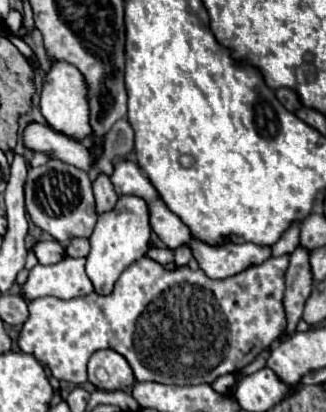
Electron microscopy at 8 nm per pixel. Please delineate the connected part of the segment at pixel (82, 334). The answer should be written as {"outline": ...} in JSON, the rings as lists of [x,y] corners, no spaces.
{"outline":[[[288,255],[284,257],[270,257],[266,263],[262,265],[256,265],[256,267],[250,267],[234,277],[228,277],[228,279],[222,279],[222,281],[214,281],[210,277],[206,277],[204,271],[192,271],[188,265],[184,267],[178,267],[178,269],[164,269],[162,265],[158,265],[156,261],[148,259],[148,257],[142,257],[140,261],[136,261],[134,265],[130,265],[120,277],[118,277],[118,283],[114,285],[114,291],[110,295],[98,295],[96,291],[86,295],[86,297],[78,297],[78,299],[70,299],[70,301],[62,301],[62,299],[54,299],[54,297],[42,297],[42,299],[32,299],[28,303],[28,319],[20,331],[20,339],[18,339],[18,347],[24,351],[24,353],[30,353],[34,357],[38,357],[40,363],[44,363],[50,373],[60,379],[60,381],[68,381],[68,383],[76,383],[76,385],[82,385],[88,381],[86,377],[86,363],[90,359],[90,355],[98,349],[116,349],[132,367],[134,371],[134,377],[138,383],[164,383],[164,385],[198,385],[198,383],[212,383],[214,379],[218,379],[220,375],[228,375],[228,373],[238,373],[240,369],[244,369],[248,363],[252,363],[264,349],[268,349],[278,337],[280,333],[284,331],[286,327],[286,317],[284,317],[284,307],[282,307],[282,299],[284,299],[284,273],[286,273],[286,267],[288,267]]]}

